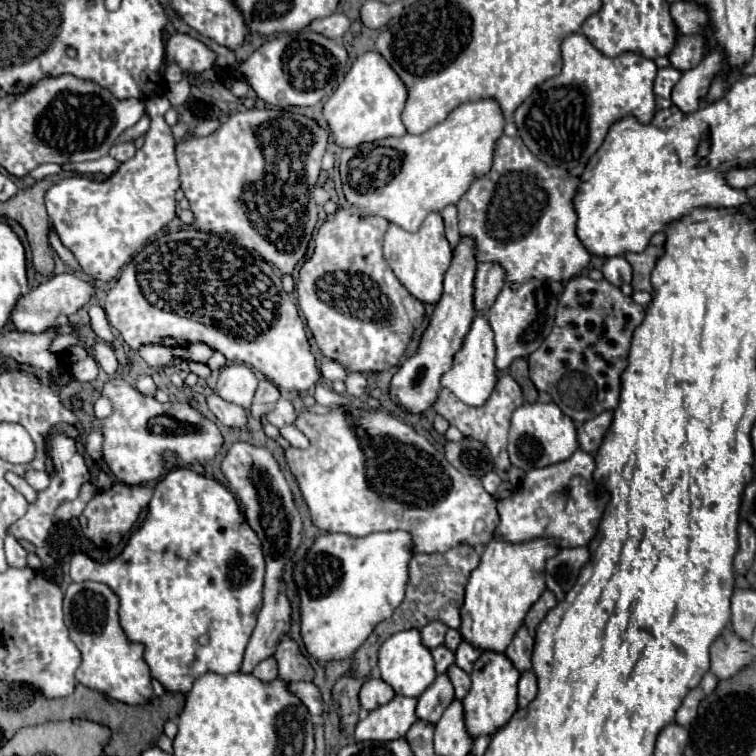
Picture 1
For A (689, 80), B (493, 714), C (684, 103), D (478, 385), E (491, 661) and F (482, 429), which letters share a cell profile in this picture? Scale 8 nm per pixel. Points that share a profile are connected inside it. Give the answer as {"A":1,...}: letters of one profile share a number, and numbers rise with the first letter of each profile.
{"A":1,"B":2,"C":1,"D":3,"E":2,"F":4}

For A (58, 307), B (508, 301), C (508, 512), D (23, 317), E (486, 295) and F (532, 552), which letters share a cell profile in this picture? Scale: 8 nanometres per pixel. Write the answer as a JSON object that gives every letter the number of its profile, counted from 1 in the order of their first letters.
{"A":1,"B":2,"C":3,"D":1,"E":4,"F":5}

